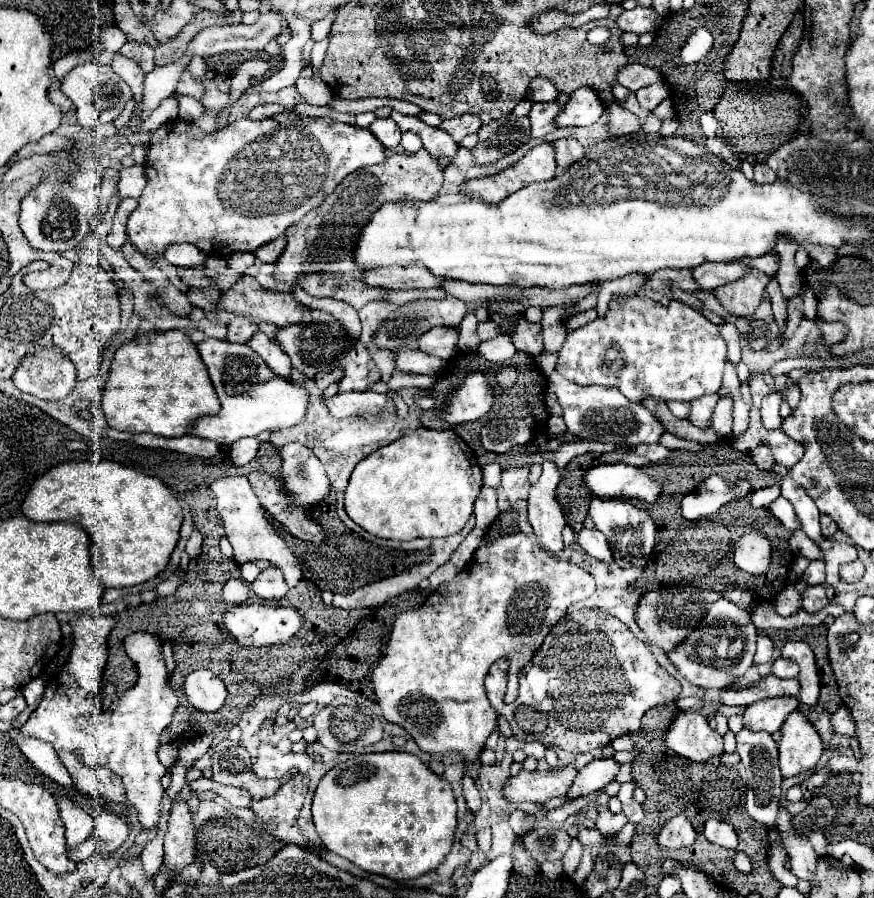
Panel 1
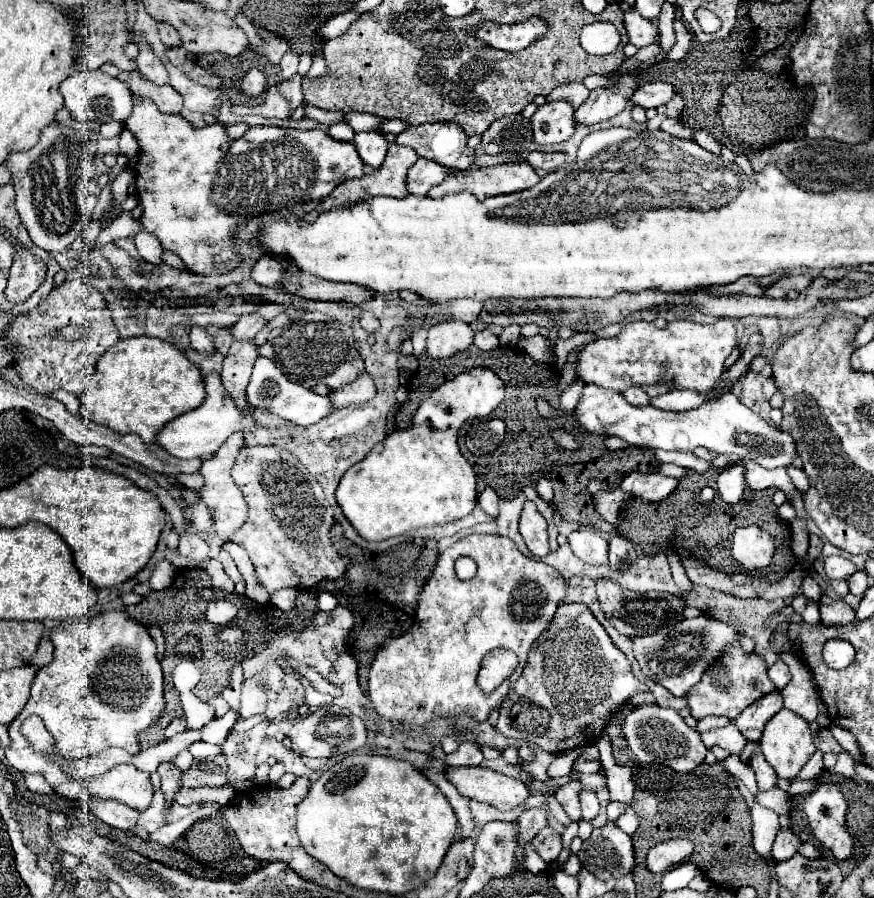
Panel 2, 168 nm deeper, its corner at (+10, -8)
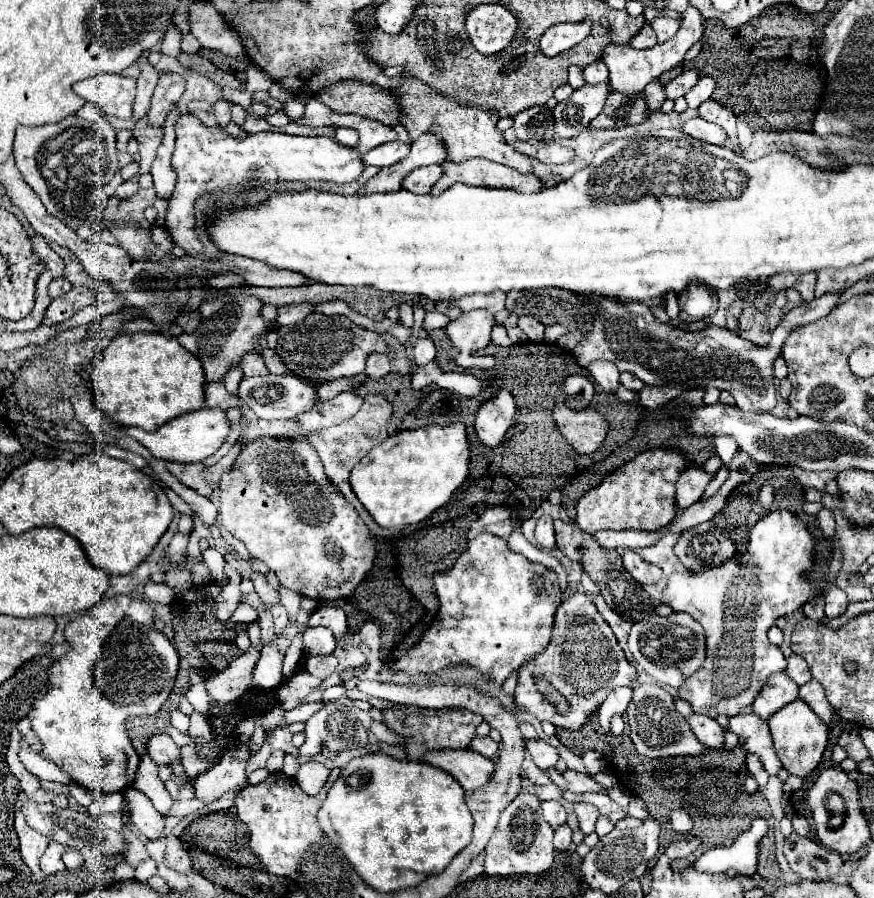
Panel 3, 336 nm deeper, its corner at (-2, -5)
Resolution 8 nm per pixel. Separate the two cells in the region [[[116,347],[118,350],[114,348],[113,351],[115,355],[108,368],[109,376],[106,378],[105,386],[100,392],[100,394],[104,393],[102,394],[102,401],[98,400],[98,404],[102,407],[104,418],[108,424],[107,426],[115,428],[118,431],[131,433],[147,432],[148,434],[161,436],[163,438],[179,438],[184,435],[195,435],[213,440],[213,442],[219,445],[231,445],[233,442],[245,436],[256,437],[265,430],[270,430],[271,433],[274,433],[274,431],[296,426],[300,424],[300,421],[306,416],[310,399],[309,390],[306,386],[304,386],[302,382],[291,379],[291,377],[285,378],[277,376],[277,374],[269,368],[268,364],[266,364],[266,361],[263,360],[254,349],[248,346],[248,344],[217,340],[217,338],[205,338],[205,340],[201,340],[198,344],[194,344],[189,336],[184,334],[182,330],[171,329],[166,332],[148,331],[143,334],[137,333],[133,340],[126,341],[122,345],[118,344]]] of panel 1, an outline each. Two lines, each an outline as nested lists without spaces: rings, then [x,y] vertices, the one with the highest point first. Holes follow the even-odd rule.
[[[167,330],[166,332],[148,331],[136,335],[133,340],[118,344],[114,348],[115,355],[108,368],[109,376],[102,388],[102,407],[107,426],[122,432],[153,434],[163,438],[179,438],[189,435],[192,427],[204,417],[214,417],[220,412],[220,401],[213,386],[197,344],[190,340],[182,330]]]
[[[205,338],[197,344],[197,350],[213,380],[221,407],[216,416],[198,421],[189,435],[210,439],[219,445],[231,445],[245,436],[256,437],[265,430],[274,433],[288,429],[305,418],[310,399],[306,386],[291,377],[277,376],[248,344]]]

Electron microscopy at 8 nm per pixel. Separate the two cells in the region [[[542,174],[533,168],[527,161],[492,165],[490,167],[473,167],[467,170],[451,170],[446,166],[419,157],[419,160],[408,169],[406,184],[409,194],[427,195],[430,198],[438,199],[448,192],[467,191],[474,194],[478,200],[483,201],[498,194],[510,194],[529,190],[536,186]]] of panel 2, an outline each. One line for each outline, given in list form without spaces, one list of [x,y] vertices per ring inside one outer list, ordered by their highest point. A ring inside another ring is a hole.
[[[419,157],[419,160],[408,169],[406,184],[409,194],[427,195],[430,188],[446,179],[449,168]]]
[[[527,161],[492,165],[490,167],[473,167],[467,170],[451,170],[447,173],[446,179],[442,183],[430,188],[427,196],[438,199],[448,192],[467,191],[474,194],[478,200],[483,201],[491,196],[498,194],[510,194],[511,192],[520,192],[529,190],[536,186],[541,179],[542,174],[533,168]]]

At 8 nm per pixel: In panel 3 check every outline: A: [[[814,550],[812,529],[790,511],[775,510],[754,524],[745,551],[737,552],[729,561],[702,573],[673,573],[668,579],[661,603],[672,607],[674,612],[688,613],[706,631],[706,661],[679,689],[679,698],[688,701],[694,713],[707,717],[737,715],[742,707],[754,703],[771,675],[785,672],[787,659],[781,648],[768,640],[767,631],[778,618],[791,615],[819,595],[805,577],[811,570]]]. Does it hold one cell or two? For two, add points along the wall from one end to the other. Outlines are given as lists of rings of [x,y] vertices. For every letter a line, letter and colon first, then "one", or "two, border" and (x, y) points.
A: one

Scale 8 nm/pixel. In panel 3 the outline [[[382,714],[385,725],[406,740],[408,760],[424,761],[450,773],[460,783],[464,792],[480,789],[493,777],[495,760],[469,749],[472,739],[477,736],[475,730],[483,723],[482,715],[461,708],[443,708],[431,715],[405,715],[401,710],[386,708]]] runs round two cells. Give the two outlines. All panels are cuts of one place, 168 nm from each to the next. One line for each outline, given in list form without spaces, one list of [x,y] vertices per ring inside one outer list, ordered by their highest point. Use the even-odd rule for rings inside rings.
[[[386,708],[382,714],[385,725],[406,740],[407,759],[417,762],[423,761],[425,755],[434,751],[469,748],[472,739],[477,736],[475,730],[483,723],[482,715],[461,708],[443,708],[431,715],[405,715],[401,710]]]
[[[469,748],[434,751],[425,755],[423,761],[450,773],[464,792],[487,785],[495,771],[495,760],[483,757]]]

